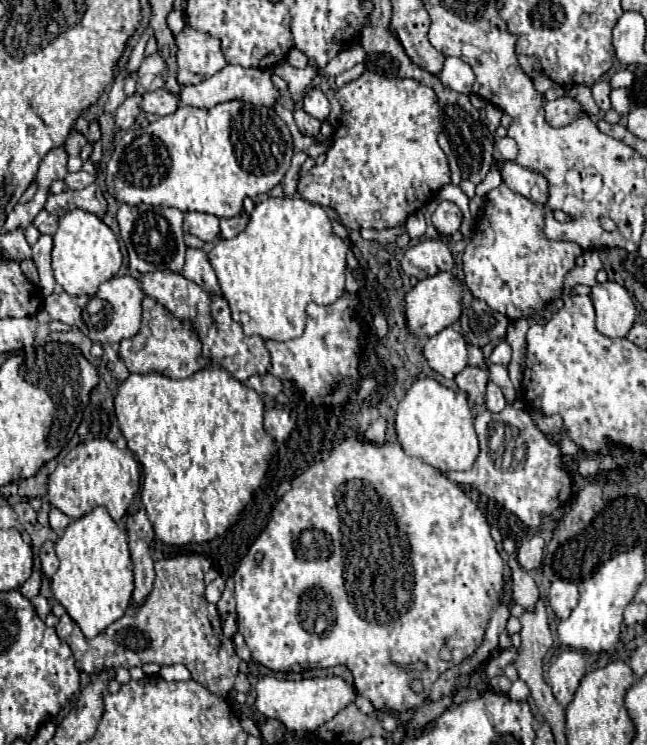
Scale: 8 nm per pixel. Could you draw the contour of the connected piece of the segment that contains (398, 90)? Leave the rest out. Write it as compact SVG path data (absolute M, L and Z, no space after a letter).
M366 70L358 80L340 86L336 98L342 106L340 126L330 150L326 152L324 164L312 168L300 178L300 196L312 204L334 208L340 214L342 224L352 230L404 226L410 214L430 202L444 184L450 184L448 160L438 144L442 126L434 90L410 78L386 78Z

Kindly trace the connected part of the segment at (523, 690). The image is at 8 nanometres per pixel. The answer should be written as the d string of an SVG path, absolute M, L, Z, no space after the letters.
M516 680L516 682L512 684L508 696L510 696L510 698L516 698L516 702L522 702L522 700L526 700L526 698L530 696L530 690L528 690L528 686L526 686L522 680Z

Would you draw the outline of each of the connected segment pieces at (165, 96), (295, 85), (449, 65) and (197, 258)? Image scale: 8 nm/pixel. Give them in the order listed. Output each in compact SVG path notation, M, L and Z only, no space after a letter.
M160 88L160 90L144 94L140 108L144 112L156 114L156 116L168 116L168 114L174 114L178 110L178 104L180 104L178 96L170 94L166 88Z
M282 62L274 68L274 74L282 76L288 86L290 86L290 96L294 102L300 102L302 100L302 94L306 90L306 86L316 78L316 66L308 64L306 68L292 68L288 62Z
M446 58L446 64L438 78L450 90L456 90L458 94L470 94L476 76L472 74L472 68L466 62L462 62L460 58Z
M188 248L186 250L186 264L184 264L182 274L188 280L202 286L206 292L212 292L216 296L222 294L220 286L218 286L218 280L216 280L216 272L210 266L208 254L206 254L204 248Z

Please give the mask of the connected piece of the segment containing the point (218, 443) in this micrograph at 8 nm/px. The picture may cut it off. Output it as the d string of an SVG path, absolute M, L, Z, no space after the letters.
M204 368L184 380L170 380L160 374L130 374L118 388L114 407L128 448L144 468L142 502L156 538L164 544L182 546L224 534L260 486L274 450L274 440L262 426L264 404L258 392L246 388L222 368Z

